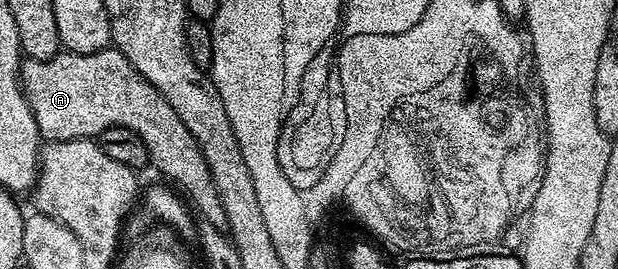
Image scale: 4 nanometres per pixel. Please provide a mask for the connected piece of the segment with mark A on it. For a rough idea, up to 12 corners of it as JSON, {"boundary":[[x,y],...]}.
{"boundary":[[121,55],[25,58],[46,143],[131,128],[200,221],[226,229],[207,160]]}

